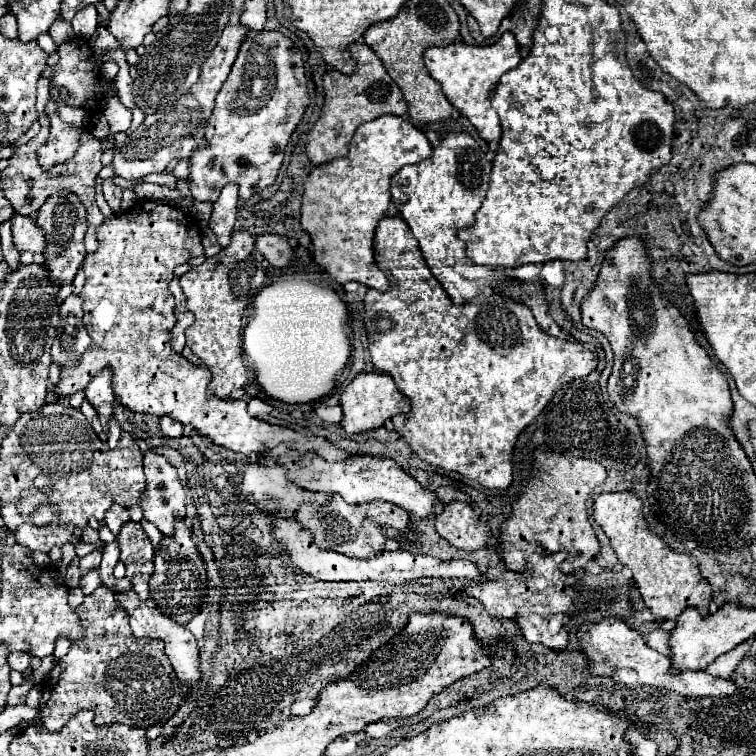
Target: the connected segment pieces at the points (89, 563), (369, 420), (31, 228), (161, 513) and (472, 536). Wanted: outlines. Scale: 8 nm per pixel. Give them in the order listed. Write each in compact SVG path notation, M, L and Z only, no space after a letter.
M95 550L95 552L91 552L91 554L87 554L87 556L83 556L83 558L79 560L79 570L81 570L81 574L85 576L87 572L97 570L99 564L101 564L101 552Z
M361 372L353 378L353 382L341 394L341 408L343 408L341 426L351 436L351 434L377 430L385 424L385 420L389 420L397 414L407 414L411 410L411 402L407 396L403 396L397 390L397 386L395 386L393 378L389 378L389 374Z
M13 216L11 218L13 224L13 244L19 252L33 252L37 258L37 262L41 262L43 256L43 248L45 248L45 236L41 232L41 228L31 222L31 218L27 216Z
M147 452L145 454L147 492L141 498L145 520L153 522L165 536L173 536L175 520L185 518L185 492L177 478L177 470L167 458Z
M463 502L445 504L443 512L435 518L435 530L441 538L461 550L477 550L489 546L489 526L475 518L475 510Z

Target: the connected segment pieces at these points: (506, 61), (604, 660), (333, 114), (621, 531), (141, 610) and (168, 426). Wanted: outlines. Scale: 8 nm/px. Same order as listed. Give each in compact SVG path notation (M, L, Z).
M505 32L501 36L501 40L491 46L471 46L471 44L449 44L445 48L431 46L423 52L423 62L425 62L425 68L429 70L429 74L441 84L447 100L469 118L469 122L477 128L479 136L487 142L499 140L501 124L499 124L497 112L493 110L493 106L489 102L489 96L491 96L493 88L497 86L499 78L505 72L517 68L517 64L521 62L521 54L519 54L515 36L511 32Z
M605 618L593 626L581 626L577 634L585 656L589 658L589 670L595 676L611 676L623 688L639 688L639 686L657 686L675 690L681 696L729 696L735 694L737 688L733 682L723 678L713 678L707 672L681 670L673 672L671 660L657 650L649 648L637 630L631 630L619 618Z
M363 42L351 44L349 52L351 58L355 60L355 72L351 76L345 76L341 72L327 72L323 76L323 90L325 90L323 110L315 126L307 132L307 140L305 140L307 156L315 166L325 164L333 158L347 156L347 148L355 134L355 128L361 126L363 122L369 122L381 114L393 114L393 116L407 114L407 104L403 100L401 90L385 72L377 54L369 50Z
M605 492L593 500L593 520L603 528L617 558L631 568L633 580L647 608L663 620L675 620L687 606L695 606L703 614L709 610L711 584L701 576L693 556L669 548L669 544L653 534L645 522L643 502L633 492Z
M127 590L127 592L115 592L117 602L121 602L121 608L125 608L125 612L129 612L129 622L131 622L131 630L137 638L157 638L161 642L165 642L165 654L177 674L177 678L181 680L181 684L185 686L185 694L191 696L193 692L199 692L199 682L201 682L201 668L199 668L199 650L197 650L197 640L191 634L191 630L183 624L177 624L175 620L167 618L165 614L161 614L159 610L155 610L155 602L153 600L141 600L137 596L137 592Z
M169 416L161 418L161 430L163 430L165 436L171 436L171 438L179 438L183 434L183 426Z

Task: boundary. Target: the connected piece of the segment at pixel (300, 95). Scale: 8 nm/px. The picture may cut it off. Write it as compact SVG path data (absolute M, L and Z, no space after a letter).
M263 30L257 34L249 34L243 40L237 60L217 94L215 110L205 126L207 146L197 148L197 152L189 156L189 192L193 200L215 202L223 186L229 182L239 186L239 196L249 196L249 198L261 192L263 188L267 188L269 184L273 184L283 162L285 146L295 126L303 118L307 104L309 104L309 94L307 94L305 68L303 68L301 52L295 48L295 44L281 32Z

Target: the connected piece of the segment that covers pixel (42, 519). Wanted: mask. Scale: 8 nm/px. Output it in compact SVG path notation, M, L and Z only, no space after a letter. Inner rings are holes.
M45 504L45 506L39 506L39 510L33 514L33 522L39 524L39 526L43 526L43 524L53 522L57 516L59 516L57 508L53 504Z

